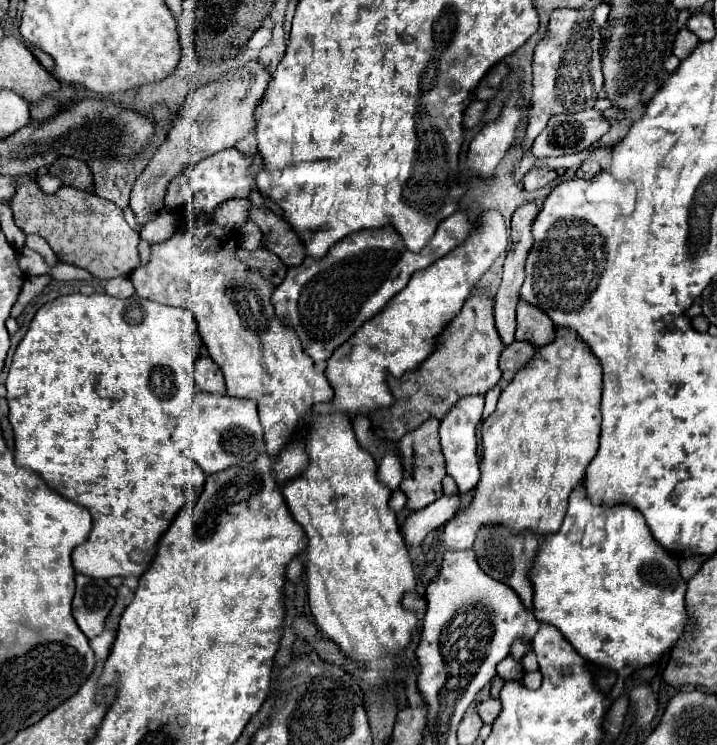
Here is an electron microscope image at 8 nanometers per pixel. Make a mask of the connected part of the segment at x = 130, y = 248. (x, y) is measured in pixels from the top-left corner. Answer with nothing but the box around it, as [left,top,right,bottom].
[10,177,140,279]

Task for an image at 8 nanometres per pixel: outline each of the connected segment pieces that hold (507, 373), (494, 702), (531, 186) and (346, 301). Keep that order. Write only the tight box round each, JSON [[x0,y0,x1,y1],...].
[[500,341,534,381],[476,699,500,725],[522,167,556,191],[272,211,472,363]]

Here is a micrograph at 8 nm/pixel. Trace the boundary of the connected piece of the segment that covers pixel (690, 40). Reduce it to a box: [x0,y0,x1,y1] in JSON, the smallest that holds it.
[674,27,700,59]

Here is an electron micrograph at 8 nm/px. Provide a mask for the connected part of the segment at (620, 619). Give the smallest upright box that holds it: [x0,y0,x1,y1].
[528,483,688,679]

